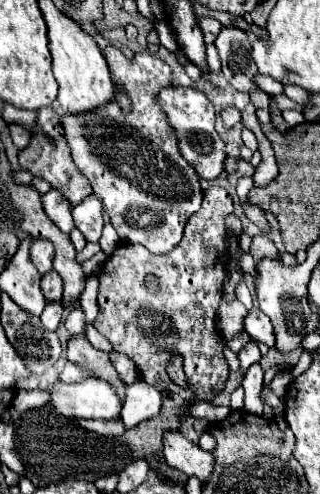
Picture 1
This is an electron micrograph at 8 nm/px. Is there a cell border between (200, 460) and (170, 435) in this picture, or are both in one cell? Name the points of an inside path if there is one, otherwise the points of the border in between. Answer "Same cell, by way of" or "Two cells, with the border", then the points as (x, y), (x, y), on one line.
Same cell, by way of (184, 452)

